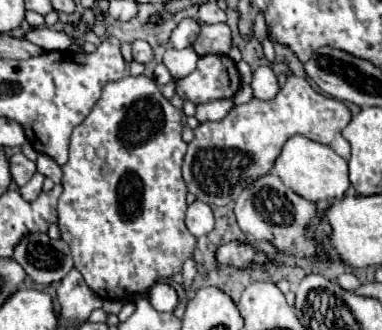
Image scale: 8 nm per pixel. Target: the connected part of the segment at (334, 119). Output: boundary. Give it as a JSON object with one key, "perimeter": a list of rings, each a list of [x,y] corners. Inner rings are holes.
{"perimeter":[[[289,75],[285,87],[273,99],[261,101],[253,97],[245,105],[235,105],[221,121],[199,123],[183,159],[183,181],[199,201],[229,205],[239,197],[243,187],[271,171],[283,143],[291,135],[301,133],[313,141],[323,141],[337,155],[349,159],[351,147],[341,135],[341,129],[349,121],[351,111],[343,101],[315,91],[307,79]]]}

